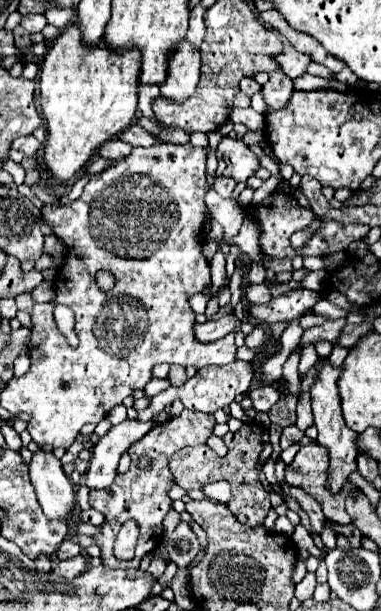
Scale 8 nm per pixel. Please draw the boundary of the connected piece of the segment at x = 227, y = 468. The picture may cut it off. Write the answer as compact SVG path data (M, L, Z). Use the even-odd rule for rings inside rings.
M246 422L236 434L234 440L228 448L228 454L220 458L214 450L208 446L192 446L192 448L182 448L178 454L170 458L170 472L176 480L176 484L184 490L200 490L208 482L218 482L218 480L228 480L232 488L232 498L228 502L230 512L246 526L262 526L268 510L270 510L270 498L266 488L262 486L258 472L256 472L256 462L262 452L262 448L268 444L268 430L258 426L256 422Z

